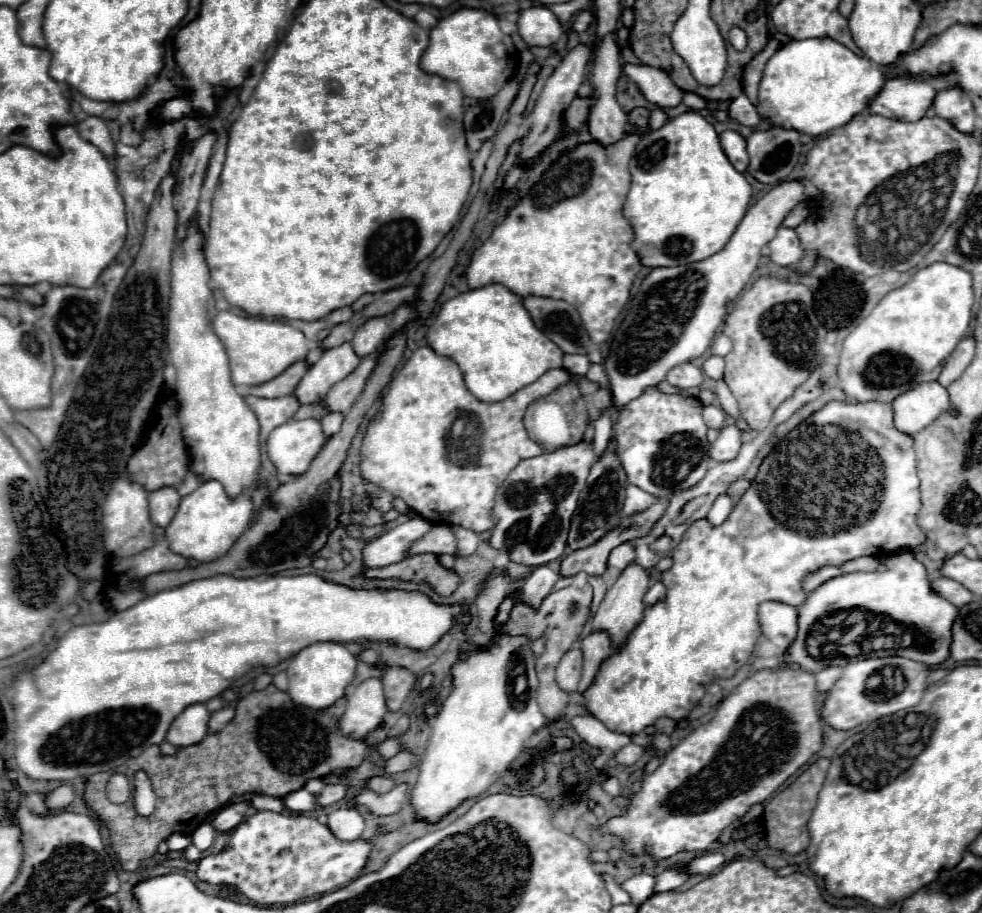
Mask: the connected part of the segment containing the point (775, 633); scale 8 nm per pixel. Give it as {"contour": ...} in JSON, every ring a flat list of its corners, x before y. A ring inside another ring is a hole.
{"contour":[[766,602,760,604,760,626,762,634,780,648,780,652,788,652,798,632,798,608,782,604,782,602]]}

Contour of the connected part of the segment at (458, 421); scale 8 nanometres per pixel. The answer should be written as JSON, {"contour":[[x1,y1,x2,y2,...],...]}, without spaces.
{"contour":[[420,346,390,382,382,408,366,430,360,474,402,498,408,508,432,524,458,524,472,532,492,530,490,508,498,486,518,462,544,454,542,446,530,440,522,416,530,402,566,380,570,374,564,368,548,370,510,398,486,404,468,392,452,358,436,354,430,346]]}

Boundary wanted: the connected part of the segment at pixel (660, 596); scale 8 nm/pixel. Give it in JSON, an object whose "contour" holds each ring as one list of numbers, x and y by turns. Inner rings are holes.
{"contour":[[656,582,656,584,652,584,652,586,648,588,648,592,646,592,646,596,644,596,644,602,646,602,648,606,652,606,652,604,664,600,664,598,666,598,666,586,664,586,662,582]]}

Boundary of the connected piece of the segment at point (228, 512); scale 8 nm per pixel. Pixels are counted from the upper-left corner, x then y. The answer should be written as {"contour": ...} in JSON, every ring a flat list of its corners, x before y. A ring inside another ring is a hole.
{"contour":[[202,480,194,492,182,498,174,520,166,528,170,550,198,562,218,560,218,556,224,556,238,540,238,536,248,528,252,514,254,502,248,494,230,498,218,480]]}

